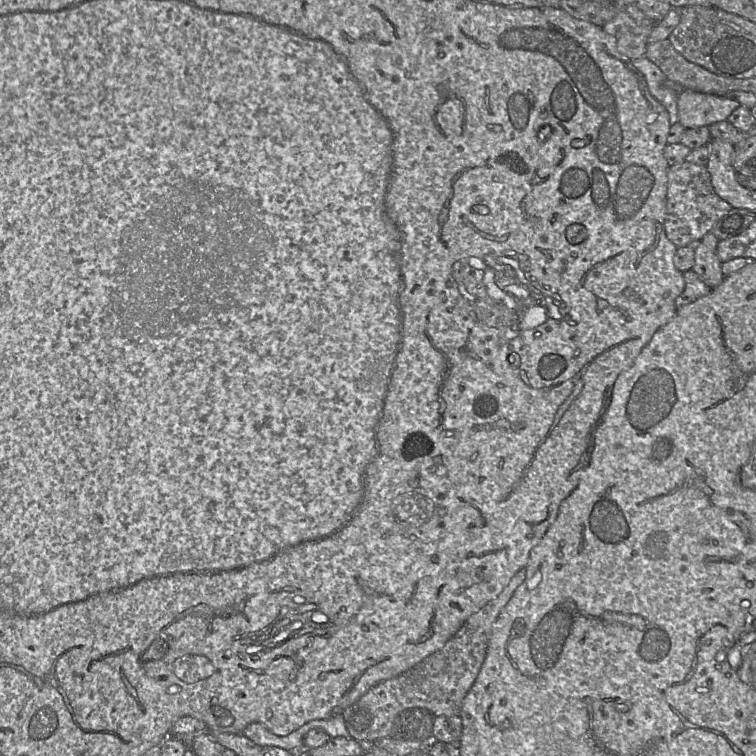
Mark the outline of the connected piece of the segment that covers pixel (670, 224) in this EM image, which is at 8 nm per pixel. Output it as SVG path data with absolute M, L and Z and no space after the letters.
M684 161L669 167L664 229L677 248L699 243L731 209L732 206L716 194L706 166Z

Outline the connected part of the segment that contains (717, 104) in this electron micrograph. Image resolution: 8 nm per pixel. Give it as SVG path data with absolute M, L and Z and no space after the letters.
M684 89L678 94L678 122L686 129L710 126L727 120L740 105L724 96Z

